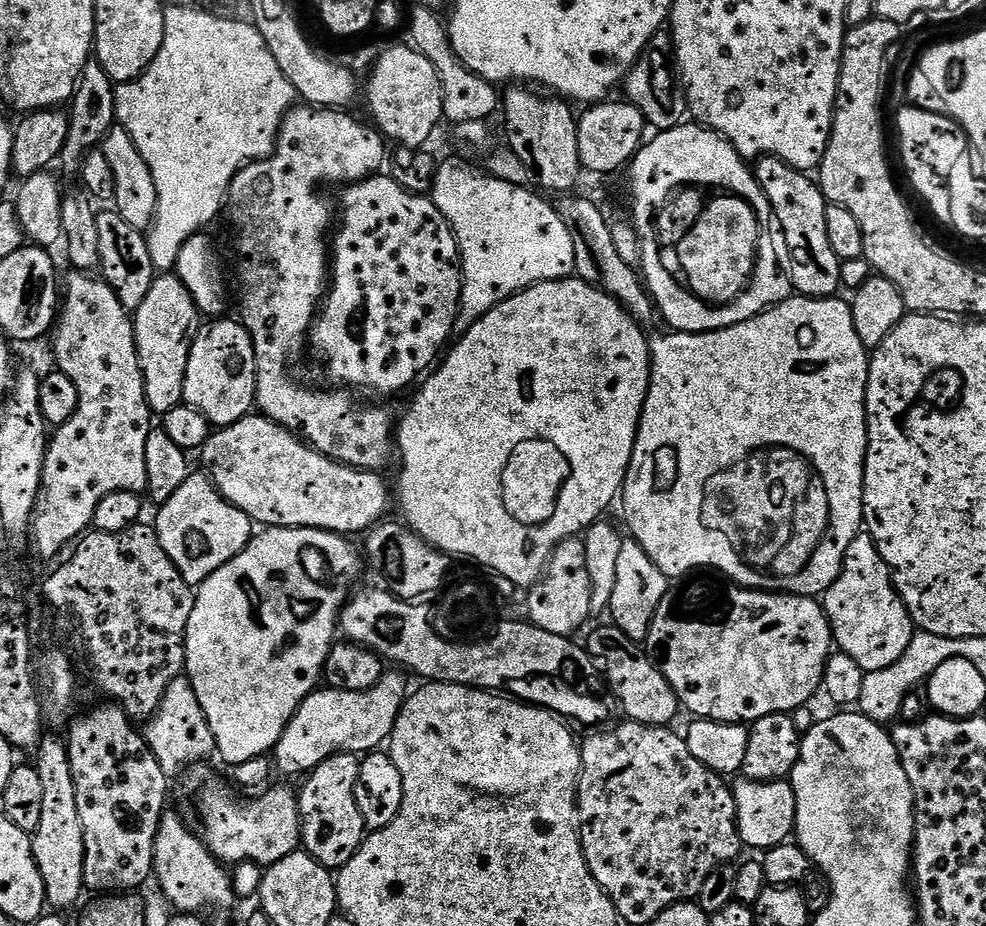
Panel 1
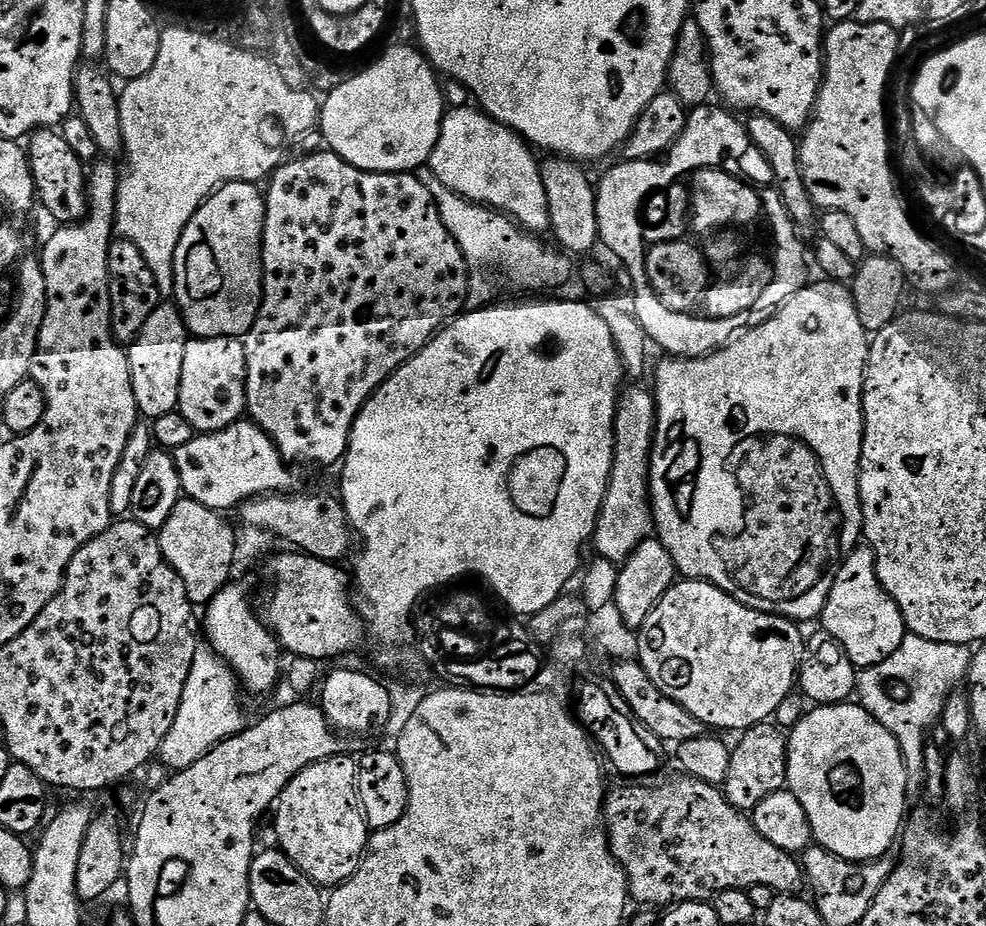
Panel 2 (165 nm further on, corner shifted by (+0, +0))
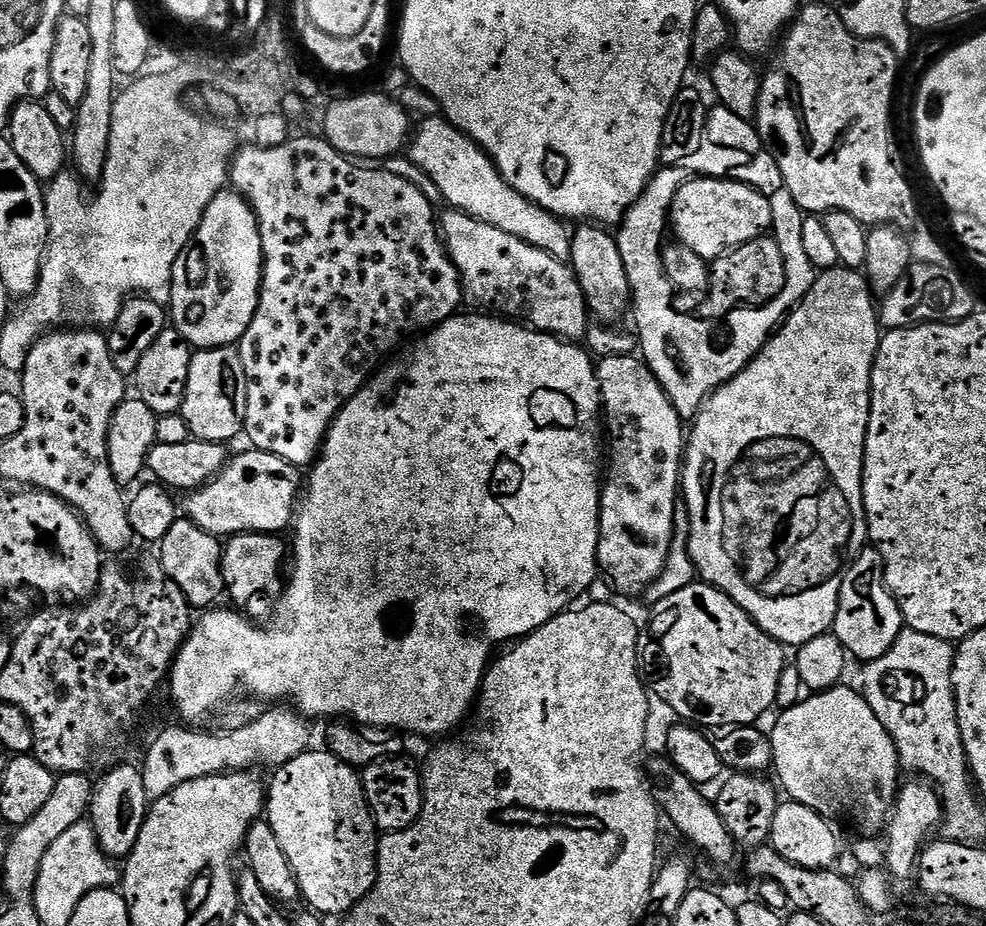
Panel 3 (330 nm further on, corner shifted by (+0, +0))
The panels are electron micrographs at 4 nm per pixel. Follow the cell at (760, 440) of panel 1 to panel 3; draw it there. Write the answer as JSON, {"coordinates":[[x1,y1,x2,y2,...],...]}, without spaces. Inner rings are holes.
{"coordinates":[[837,266,821,271,816,277,814,286,804,296,804,299,788,313,783,321,782,327,764,343,764,348,747,364,733,375,730,382,726,382,721,388,716,389,711,396,705,400,700,408,700,413,696,419,691,421,690,431,686,436,686,447,684,459,682,461,682,507,690,518,690,538,688,539,688,553,694,562,699,579,705,584,713,584,715,588,720,588,745,612,749,618,756,623,766,634,770,634,780,644,785,646,801,646,811,639,818,638,819,635,827,633,835,625,836,611,838,610,838,598,842,590,844,576,848,573,848,567,852,565,857,554,869,543,868,539,868,519,864,517,864,447,866,446,866,434,868,433,868,423,870,422,870,410,872,409,872,367,876,361,876,351,880,345,882,335,882,325,878,315,878,304,874,299,874,293,865,277,859,271,843,266]]}

